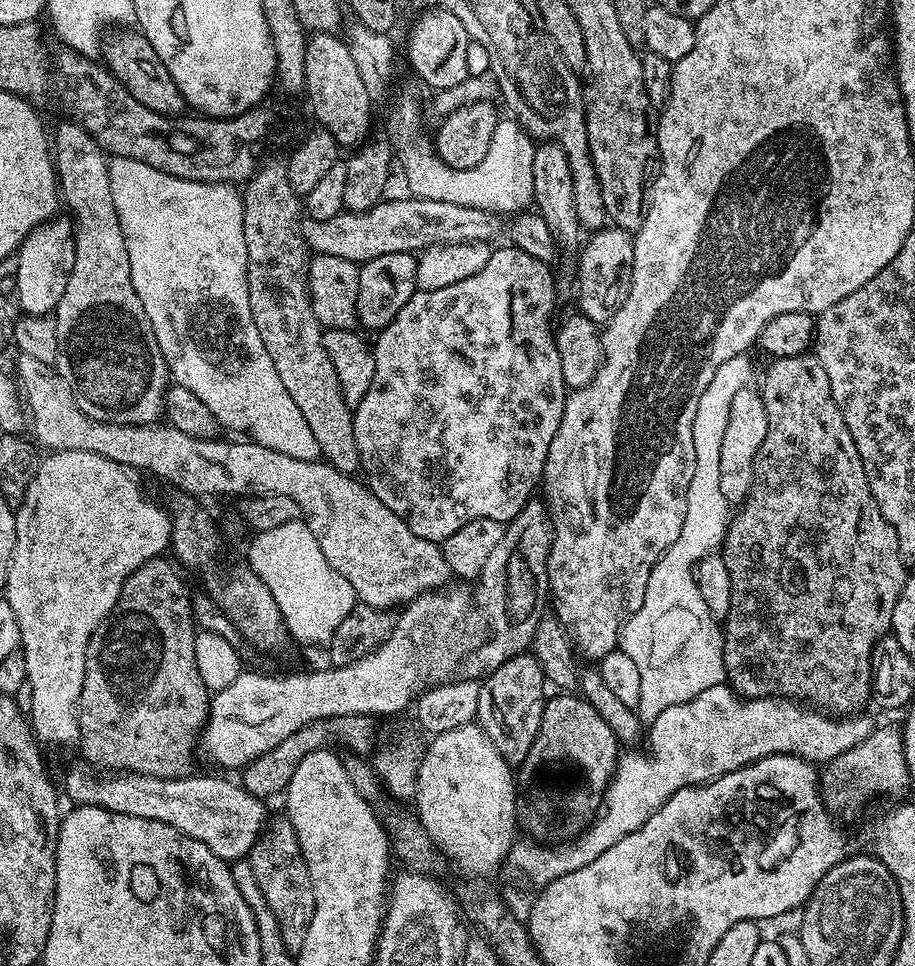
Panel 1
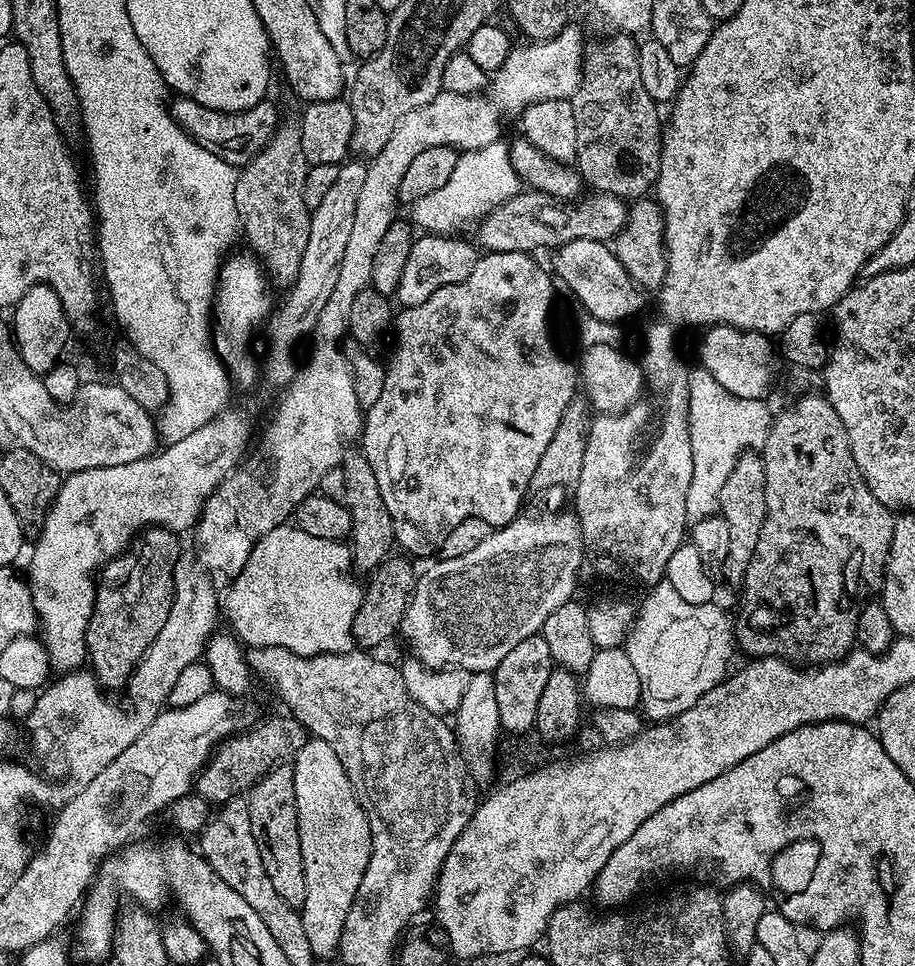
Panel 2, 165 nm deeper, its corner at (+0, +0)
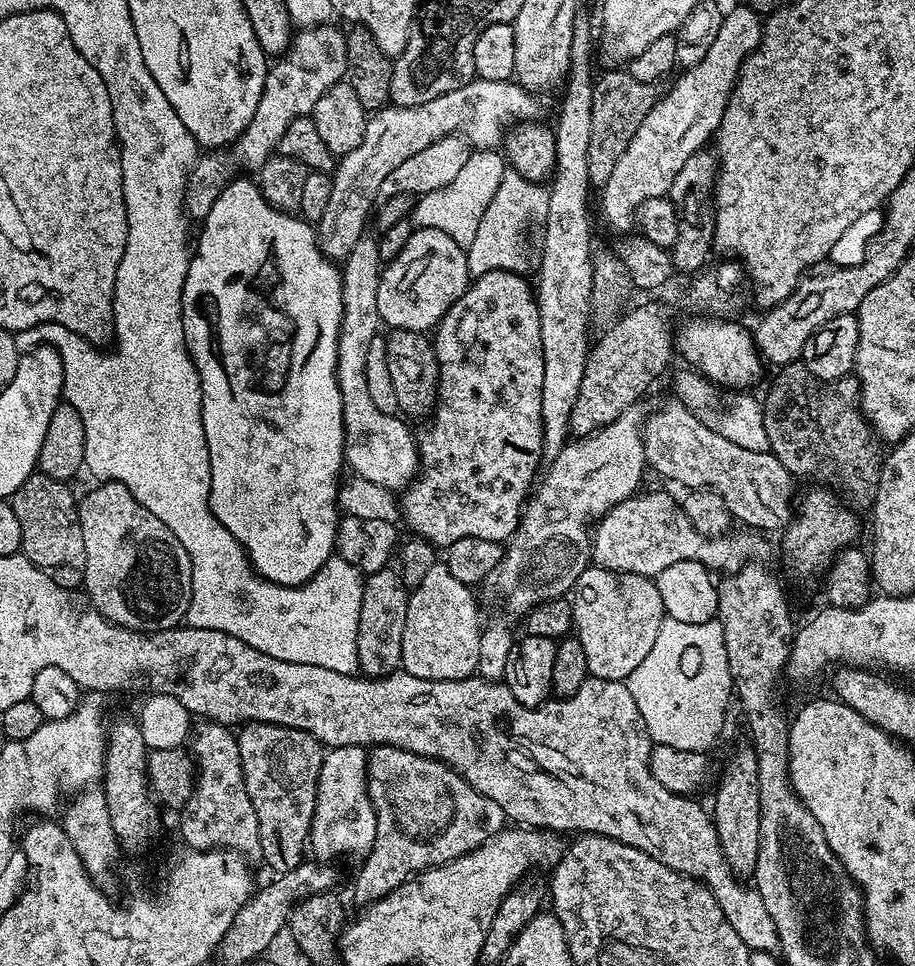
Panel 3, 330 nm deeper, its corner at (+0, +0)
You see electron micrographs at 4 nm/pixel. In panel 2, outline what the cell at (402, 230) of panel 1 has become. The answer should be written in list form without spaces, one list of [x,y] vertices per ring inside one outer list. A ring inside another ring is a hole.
[[[522,190],[505,204],[500,204],[479,221],[480,240],[484,252],[527,252],[536,254],[539,248],[555,250],[566,242],[590,238],[615,241],[628,217],[628,204],[614,194],[588,194],[575,202],[555,200],[550,194]]]

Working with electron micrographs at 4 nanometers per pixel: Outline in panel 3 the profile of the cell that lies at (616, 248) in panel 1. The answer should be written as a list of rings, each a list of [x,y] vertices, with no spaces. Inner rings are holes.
[[[701,150],[690,154],[689,160],[682,165],[682,170],[678,170],[678,178],[674,178],[668,191],[668,199],[673,204],[682,206],[678,236],[670,249],[672,267],[677,273],[699,273],[709,263],[708,255],[714,252],[712,239],[714,238],[714,218],[716,217],[714,193],[717,171],[718,161],[711,151]]]

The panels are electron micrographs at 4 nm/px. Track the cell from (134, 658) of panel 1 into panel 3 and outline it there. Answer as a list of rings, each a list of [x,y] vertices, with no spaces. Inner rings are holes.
[[[106,480],[95,486],[78,504],[86,550],[82,588],[87,599],[110,622],[134,632],[177,627],[187,617],[192,589],[186,546],[122,482]]]

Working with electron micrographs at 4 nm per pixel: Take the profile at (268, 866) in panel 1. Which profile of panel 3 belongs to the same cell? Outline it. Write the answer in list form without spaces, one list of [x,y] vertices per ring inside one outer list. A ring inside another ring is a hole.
[[[266,722],[243,725],[236,732],[236,741],[240,747],[246,794],[250,794],[254,814],[258,814],[263,863],[268,863],[276,874],[294,870],[305,861],[310,844],[316,779],[324,761],[325,749],[306,730]]]

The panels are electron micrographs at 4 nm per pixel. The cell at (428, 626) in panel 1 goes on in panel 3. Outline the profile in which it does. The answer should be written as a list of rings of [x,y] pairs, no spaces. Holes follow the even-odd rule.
[[[640,406],[627,408],[604,428],[568,442],[547,465],[494,573],[497,590],[517,618],[542,602],[567,597],[575,589],[579,575],[590,565],[587,524],[598,521],[615,504],[637,494],[640,479],[646,473],[642,431],[645,419],[646,412]]]

